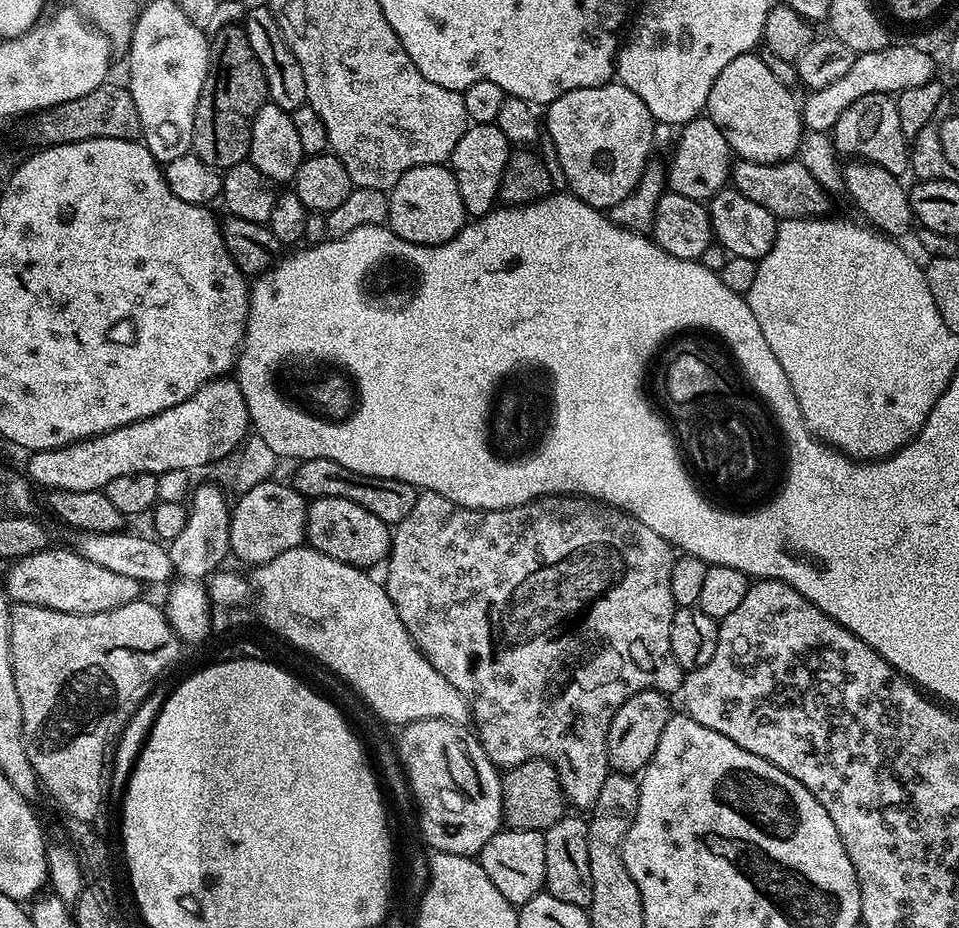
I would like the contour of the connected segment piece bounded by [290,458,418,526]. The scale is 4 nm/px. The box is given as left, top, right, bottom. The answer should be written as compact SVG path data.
M314 458L301 460L295 465L296 473L290 477L290 483L298 495L309 501L318 498L350 498L350 502L358 502L366 510L378 514L389 526L395 526L410 514L414 506L418 490L412 484L398 482L394 478L374 478L354 474L354 470L346 470L346 466L338 466L338 462L330 462L330 458Z

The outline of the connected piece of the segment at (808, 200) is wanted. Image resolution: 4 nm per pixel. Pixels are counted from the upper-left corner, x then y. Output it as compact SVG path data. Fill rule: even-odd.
M798 158L783 160L777 164L737 159L732 165L730 184L746 198L750 198L750 202L766 206L766 210L770 210L777 221L820 218L827 213L824 211L828 208L829 189L818 183L814 174L810 174L810 170L806 170L806 166L802 166Z

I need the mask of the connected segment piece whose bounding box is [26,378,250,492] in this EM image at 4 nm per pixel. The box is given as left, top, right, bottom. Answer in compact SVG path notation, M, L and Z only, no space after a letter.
M221 378L206 382L186 402L178 402L178 406L170 406L170 410L162 410L162 414L154 414L150 418L142 418L138 422L130 422L118 430L110 430L106 434L92 436L89 440L75 440L64 448L42 450L31 453L27 458L28 472L26 476L33 485L41 484L44 490L54 492L98 492L114 478L122 474L142 474L149 472L157 477L170 470L196 470L211 460L224 460L235 453L244 444L250 432L248 407L246 398L242 398L242 390L235 378Z

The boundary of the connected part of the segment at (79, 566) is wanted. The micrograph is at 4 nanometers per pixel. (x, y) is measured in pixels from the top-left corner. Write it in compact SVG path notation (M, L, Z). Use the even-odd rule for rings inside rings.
M49 546L41 552L11 561L9 568L12 569L3 588L9 601L42 606L62 614L102 614L102 610L126 606L126 602L134 602L142 596L142 585L134 578L125 578L123 574L89 562L71 547Z

